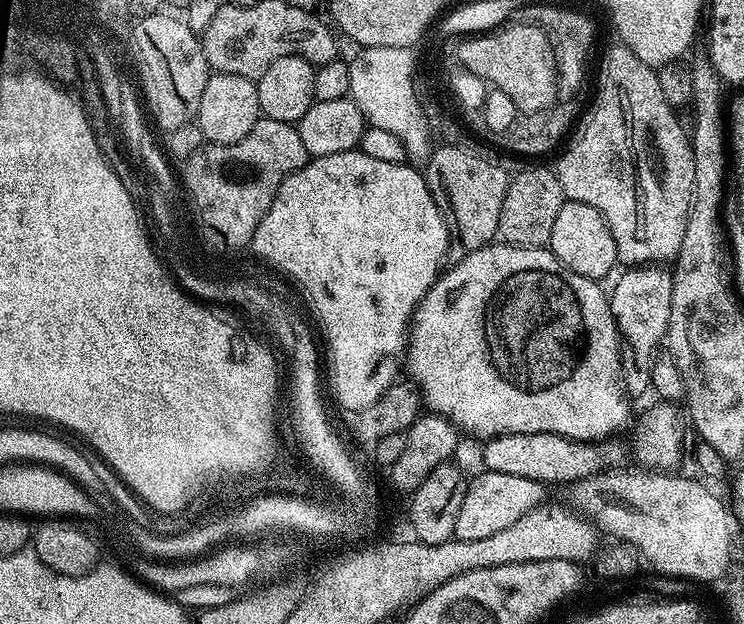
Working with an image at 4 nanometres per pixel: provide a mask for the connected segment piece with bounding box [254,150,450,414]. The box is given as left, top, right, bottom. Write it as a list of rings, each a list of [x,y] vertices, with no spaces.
[[[359,150],[326,154],[309,159],[307,164],[303,164],[294,174],[290,174],[282,182],[274,202],[270,202],[270,210],[266,210],[262,222],[258,222],[255,231],[256,242],[254,245],[256,245],[257,252],[268,256],[268,259],[275,260],[276,263],[280,264],[280,267],[292,272],[292,275],[304,284],[305,291],[309,293],[303,299],[307,311],[314,321],[315,331],[322,341],[323,351],[325,353],[328,351],[328,384],[332,387],[332,396],[346,411],[352,412],[351,414],[363,412],[383,392],[388,391],[391,384],[397,383],[399,376],[396,375],[400,372],[400,364],[402,368],[406,360],[406,349],[410,341],[410,325],[416,315],[416,308],[419,307],[424,295],[428,293],[432,283],[440,275],[442,271],[440,263],[443,262],[444,255],[448,252],[449,221],[432,196],[432,191],[429,190],[428,184],[424,180],[423,171],[416,169],[415,172],[411,166],[413,167],[408,162],[402,164],[382,162],[379,158],[370,158],[370,154]]]

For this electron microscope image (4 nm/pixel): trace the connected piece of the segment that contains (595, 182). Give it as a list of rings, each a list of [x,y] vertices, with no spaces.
[[[623,42],[617,43],[617,48],[610,49],[601,58],[596,97],[585,112],[583,109],[570,139],[563,145],[560,161],[554,164],[565,197],[594,206],[610,226],[616,243],[616,259],[621,265],[668,262],[682,246],[692,201],[694,154],[689,133],[676,116],[679,115],[666,102],[666,94],[662,94],[657,69],[646,66]]]

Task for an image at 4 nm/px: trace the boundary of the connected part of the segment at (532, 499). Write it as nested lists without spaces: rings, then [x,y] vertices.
[[[480,470],[476,477],[467,481],[462,506],[458,510],[458,522],[454,522],[454,536],[457,540],[473,540],[487,538],[490,534],[498,534],[498,530],[506,530],[513,522],[518,522],[522,514],[534,510],[545,503],[545,485],[530,478],[518,478],[518,474],[498,474]]]

